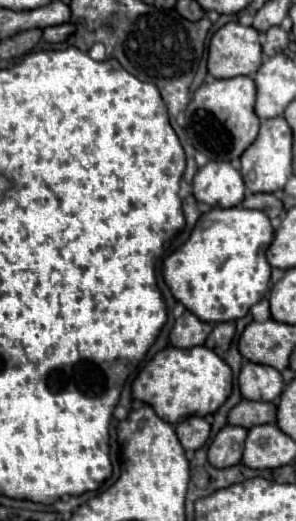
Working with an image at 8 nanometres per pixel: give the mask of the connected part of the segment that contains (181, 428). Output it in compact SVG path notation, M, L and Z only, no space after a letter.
M188 417L176 425L176 435L184 449L200 449L210 435L210 425L202 417Z

